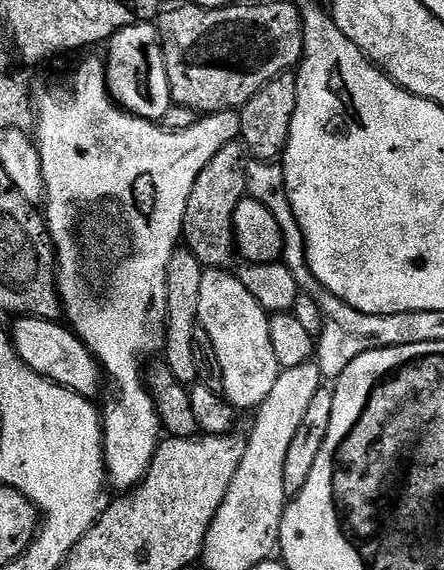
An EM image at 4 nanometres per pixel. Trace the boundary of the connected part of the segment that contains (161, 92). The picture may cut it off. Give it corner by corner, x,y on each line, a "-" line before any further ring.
153,23
133,24
117,32
105,49
105,90
119,108
141,120
161,122
172,106
166,63
158,29

